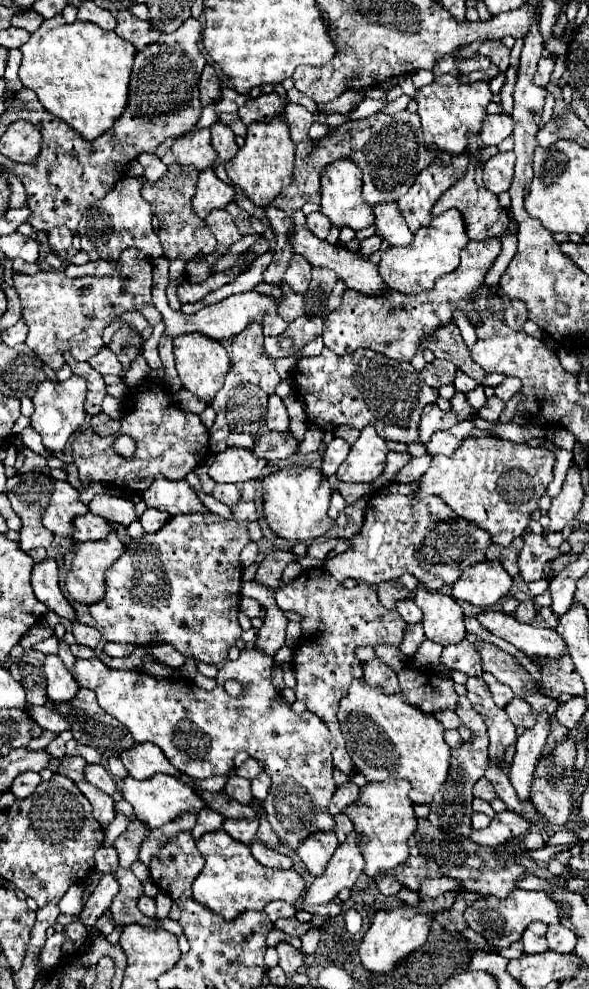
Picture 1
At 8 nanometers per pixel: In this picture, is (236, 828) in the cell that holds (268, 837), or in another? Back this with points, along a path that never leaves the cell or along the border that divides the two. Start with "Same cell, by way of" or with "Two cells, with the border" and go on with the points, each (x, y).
Two cells, with the border (256, 840), (260, 825), (259, 816), (257, 815)

